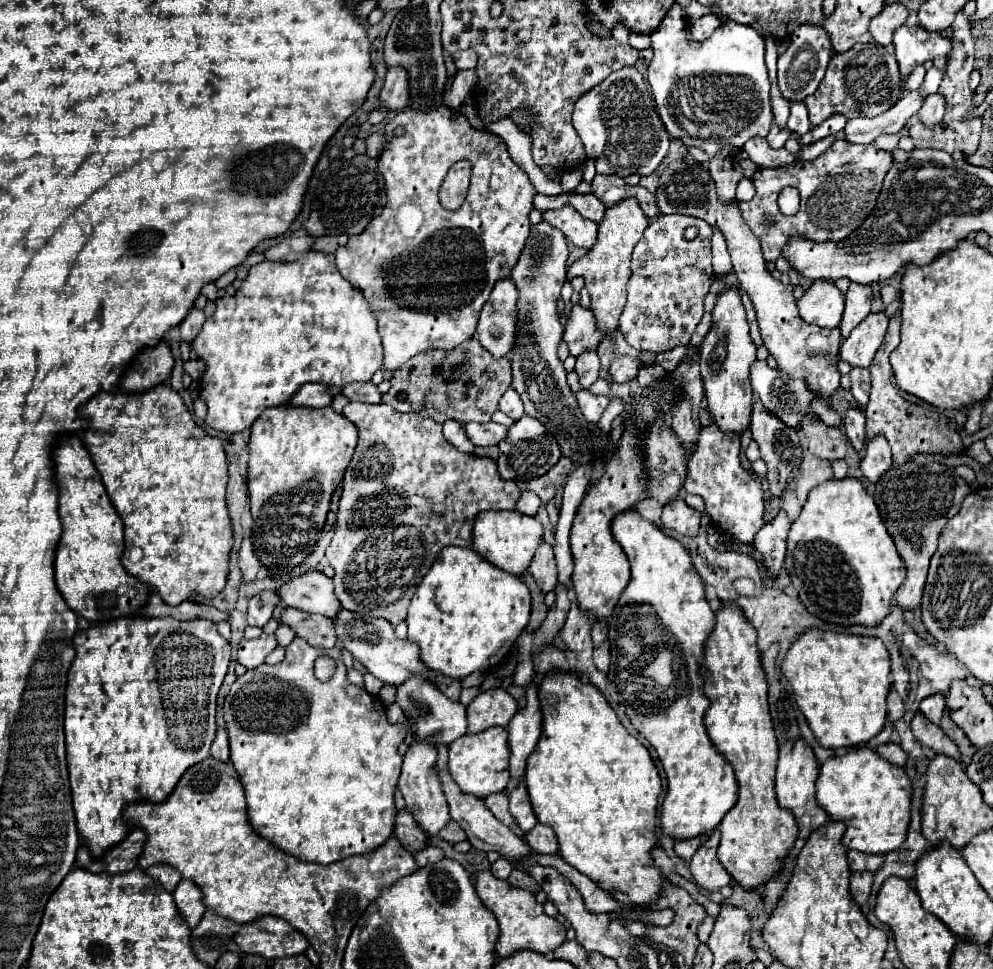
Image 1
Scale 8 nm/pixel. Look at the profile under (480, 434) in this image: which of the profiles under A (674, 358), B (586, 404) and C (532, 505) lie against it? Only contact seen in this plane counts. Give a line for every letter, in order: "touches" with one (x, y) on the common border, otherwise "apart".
A: apart
B: apart
C: apart

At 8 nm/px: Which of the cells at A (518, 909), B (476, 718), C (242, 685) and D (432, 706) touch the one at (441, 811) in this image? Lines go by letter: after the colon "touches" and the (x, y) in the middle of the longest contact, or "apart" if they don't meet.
A: apart
B: apart
C: touches (400, 773)
D: touches (426, 739)

